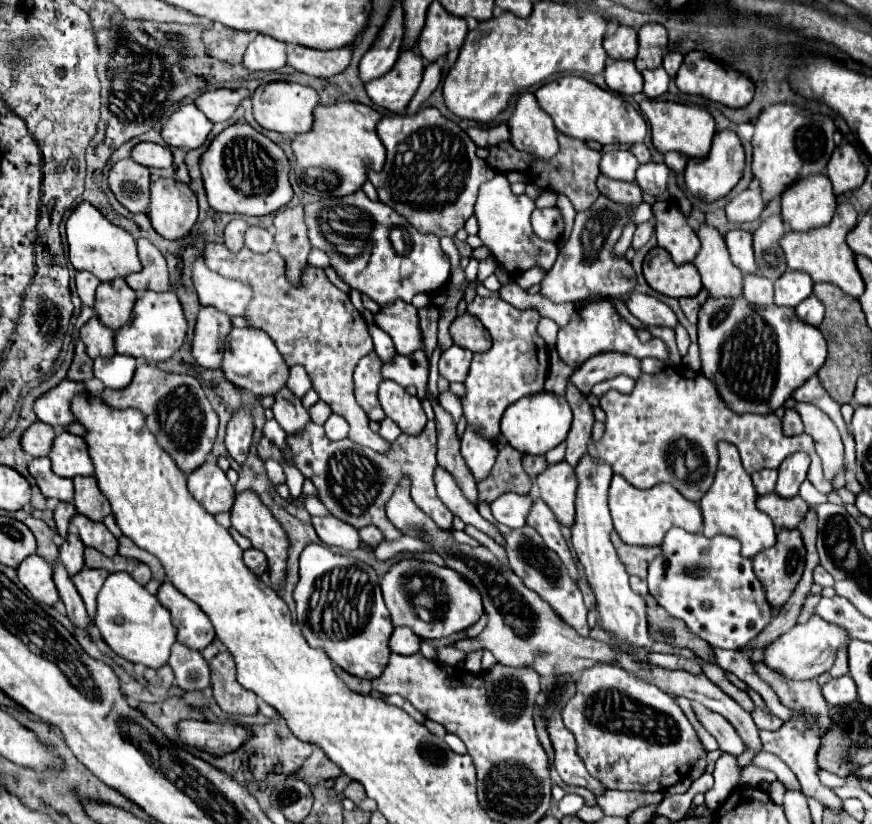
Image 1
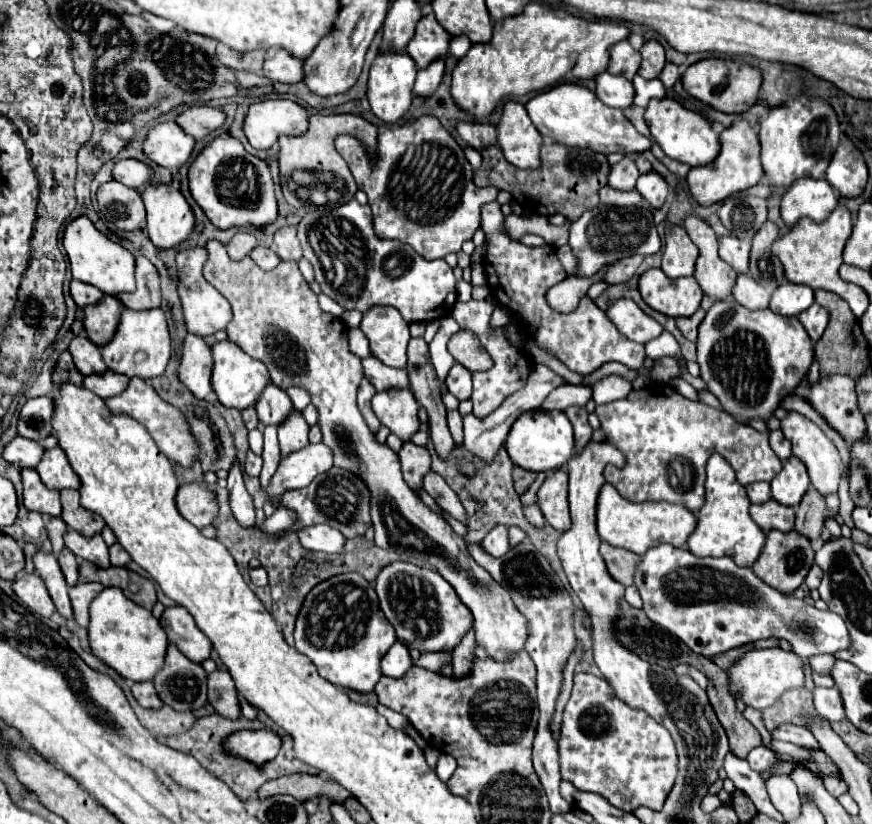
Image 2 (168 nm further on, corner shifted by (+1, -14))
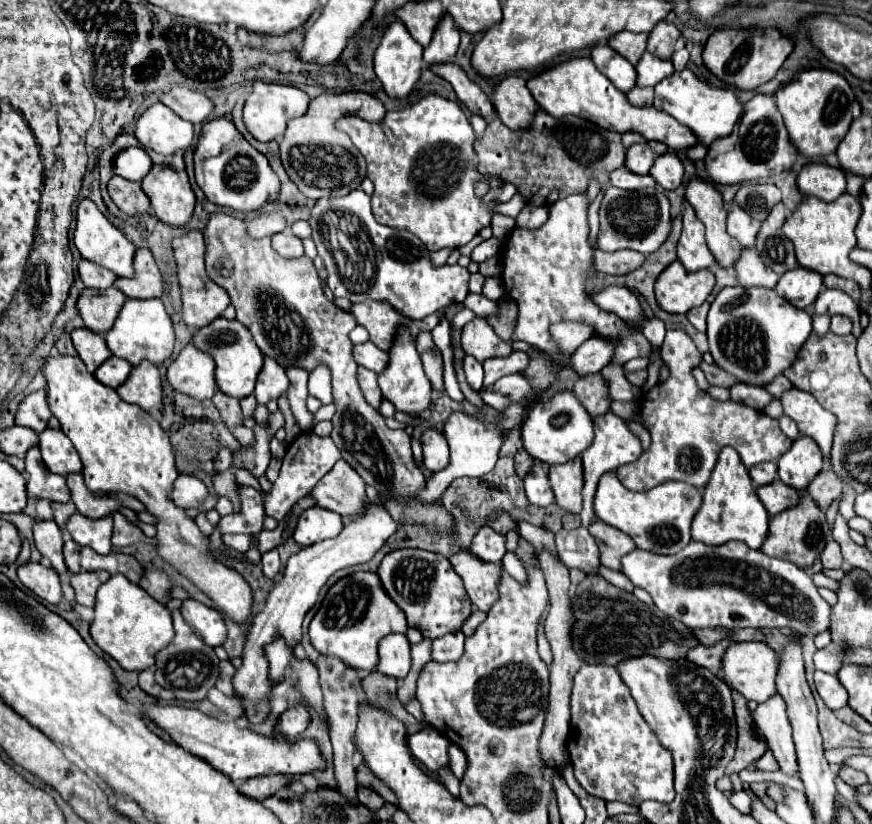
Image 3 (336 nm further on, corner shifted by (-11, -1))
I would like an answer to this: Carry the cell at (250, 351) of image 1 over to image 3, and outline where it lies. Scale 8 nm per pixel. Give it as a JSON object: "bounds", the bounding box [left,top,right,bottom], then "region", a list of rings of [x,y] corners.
{"bounds":[191,319,263,397],"region":[[[215,319],[209,325],[197,329],[191,337],[193,345],[207,355],[213,357],[215,361],[215,383],[217,387],[229,395],[229,397],[247,397],[255,389],[257,373],[261,371],[263,363],[263,353],[259,353],[253,337],[249,337],[249,331],[239,323],[239,321],[227,321],[227,319]]]}

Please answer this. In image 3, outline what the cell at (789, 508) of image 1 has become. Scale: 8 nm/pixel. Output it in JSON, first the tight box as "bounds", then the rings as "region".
{"bounds":[757,479,799,515],"region":[[[775,479],[769,485],[757,487],[757,495],[759,495],[761,503],[765,505],[765,509],[769,511],[769,515],[777,515],[777,513],[797,505],[797,501],[799,501],[797,489],[791,489],[781,479]]]}

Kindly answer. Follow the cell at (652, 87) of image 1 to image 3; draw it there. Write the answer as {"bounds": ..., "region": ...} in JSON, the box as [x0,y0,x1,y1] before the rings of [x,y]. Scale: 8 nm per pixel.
{"bounds":[635,51,675,87],"region":[[[647,51],[641,55],[635,69],[637,69],[637,87],[655,87],[659,81],[663,81],[675,71],[669,59],[659,59]]]}

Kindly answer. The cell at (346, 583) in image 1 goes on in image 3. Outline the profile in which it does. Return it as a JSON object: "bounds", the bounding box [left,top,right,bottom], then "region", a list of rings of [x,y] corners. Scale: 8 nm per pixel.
{"bounds":[309,571,407,671],"region":[[[357,571],[349,577],[339,579],[325,595],[317,615],[309,625],[309,637],[313,647],[321,655],[335,655],[353,669],[373,671],[377,667],[377,643],[391,633],[405,633],[407,621],[405,613],[393,605],[381,589],[377,573]]]}

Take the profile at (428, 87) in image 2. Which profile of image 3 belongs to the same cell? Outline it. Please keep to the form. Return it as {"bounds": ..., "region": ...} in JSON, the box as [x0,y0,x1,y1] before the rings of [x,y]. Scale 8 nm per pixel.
{"bounds":[423,13,459,65],"region":[[[443,13],[431,43],[423,49],[423,61],[425,65],[451,61],[457,53],[457,47],[459,47],[459,29],[455,27],[449,13]]]}

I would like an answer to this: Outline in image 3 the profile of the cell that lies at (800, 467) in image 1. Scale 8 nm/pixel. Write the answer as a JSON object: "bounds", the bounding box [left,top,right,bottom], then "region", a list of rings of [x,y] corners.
{"bounds":[777,437,823,489],"region":[[[797,437],[787,453],[777,461],[779,479],[793,489],[805,489],[811,479],[823,469],[823,455],[817,443],[809,437]]]}

